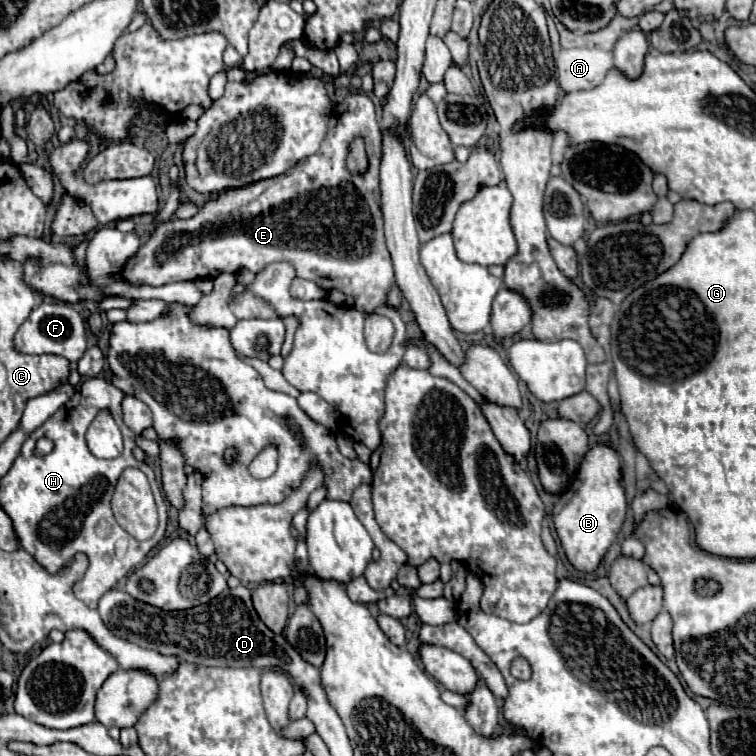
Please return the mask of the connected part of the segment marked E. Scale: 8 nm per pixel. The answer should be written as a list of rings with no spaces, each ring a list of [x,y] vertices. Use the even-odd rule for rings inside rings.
[[[350,94],[344,102],[336,104],[332,110],[332,120],[328,134],[320,146],[320,152],[300,160],[294,168],[290,168],[284,176],[276,176],[264,180],[262,186],[266,190],[258,196],[258,188],[248,186],[242,190],[228,190],[222,192],[216,200],[206,202],[200,212],[190,220],[172,218],[168,222],[160,222],[150,238],[140,246],[140,250],[124,264],[122,280],[132,286],[164,286],[172,282],[196,280],[196,278],[216,278],[218,272],[238,272],[246,268],[250,272],[260,272],[264,266],[288,260],[296,266],[298,278],[312,280],[320,284],[324,290],[338,288],[344,294],[354,296],[356,308],[368,312],[364,324],[364,338],[366,346],[372,352],[386,352],[394,338],[394,324],[386,318],[376,314],[378,306],[386,306],[386,296],[394,284],[394,270],[392,260],[384,242],[384,220],[380,210],[380,192],[378,192],[378,164],[382,158],[382,134],[376,120],[376,110],[372,100],[366,94]],[[354,136],[364,136],[366,140],[366,154],[370,160],[368,172],[364,174],[350,174],[346,170],[346,154],[348,144]]]

